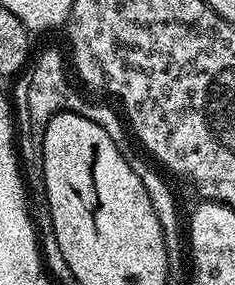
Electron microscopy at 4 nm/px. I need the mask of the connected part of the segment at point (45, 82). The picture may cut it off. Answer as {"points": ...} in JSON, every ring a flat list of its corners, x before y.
{"points":[[49,47,40,54,39,52,36,54,32,67,30,68,30,71,32,71,31,73,28,72,27,75,29,89,27,89,26,107,29,111,32,124,37,127,43,127,46,126,46,123,48,123,48,121,57,113,73,111,81,116,88,117,89,121,94,121,97,125,101,125,101,127,109,133,109,137,113,137,113,143,125,157,125,161,131,163,133,173,137,173,137,177,141,177,141,185,145,185,145,193,149,193,149,201,153,201,153,213,157,213,157,221,161,221,163,236,169,241,174,240,175,230,179,227,179,215,175,212,175,199,171,196,170,185,154,171,156,168,137,150,136,144,132,142,128,128,125,126,120,112,118,110,115,112,113,108,103,103,86,101,86,99,71,85,67,77,65,65,67,66,64,54,62,57,60,51,53,47]]}

